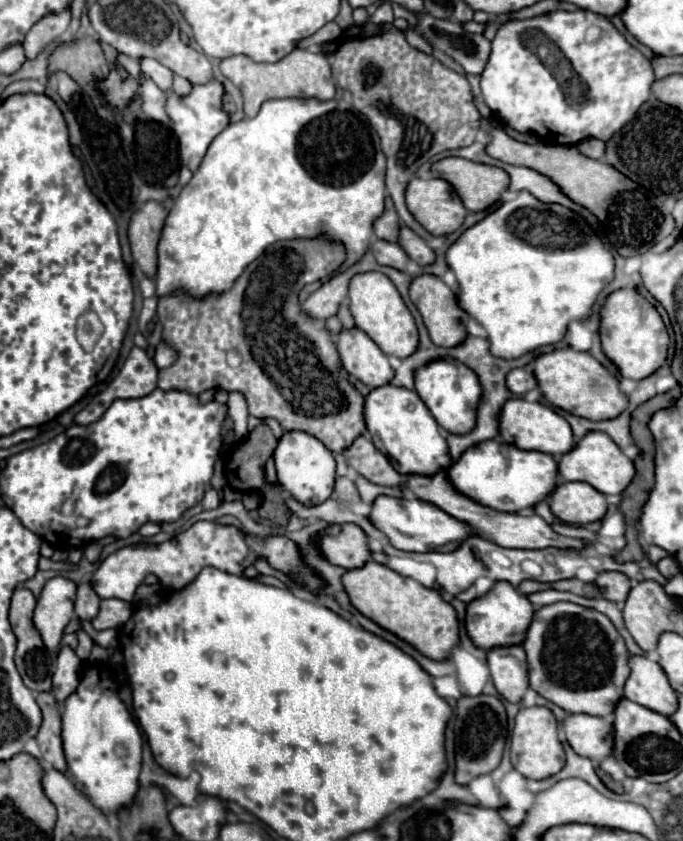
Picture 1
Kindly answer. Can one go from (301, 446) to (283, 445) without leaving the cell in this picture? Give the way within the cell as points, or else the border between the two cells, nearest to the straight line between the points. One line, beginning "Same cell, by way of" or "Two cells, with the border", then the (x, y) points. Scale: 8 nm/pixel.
Same cell, by way of (292, 448)

